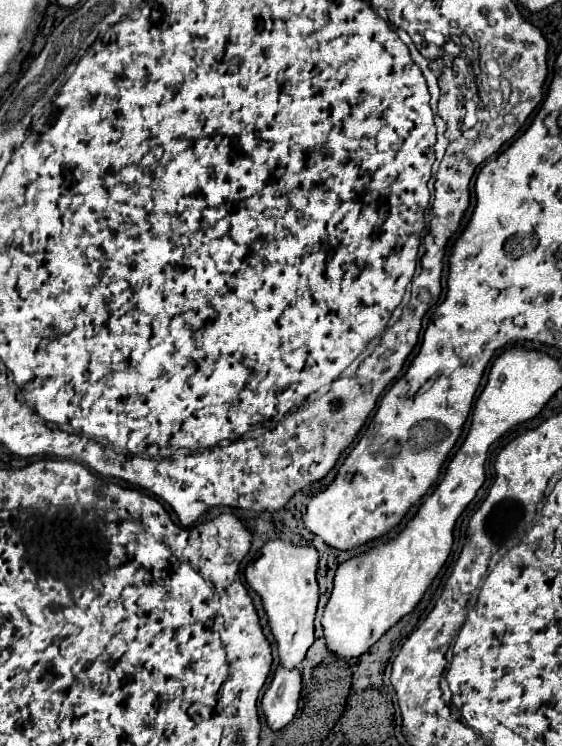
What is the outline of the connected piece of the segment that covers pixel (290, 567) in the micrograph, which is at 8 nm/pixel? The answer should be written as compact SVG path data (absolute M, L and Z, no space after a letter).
M270 540L260 550L258 560L248 564L246 582L262 598L270 632L278 644L280 664L288 670L300 668L306 650L314 642L314 616L318 606L318 552L312 546L292 546L284 540Z

